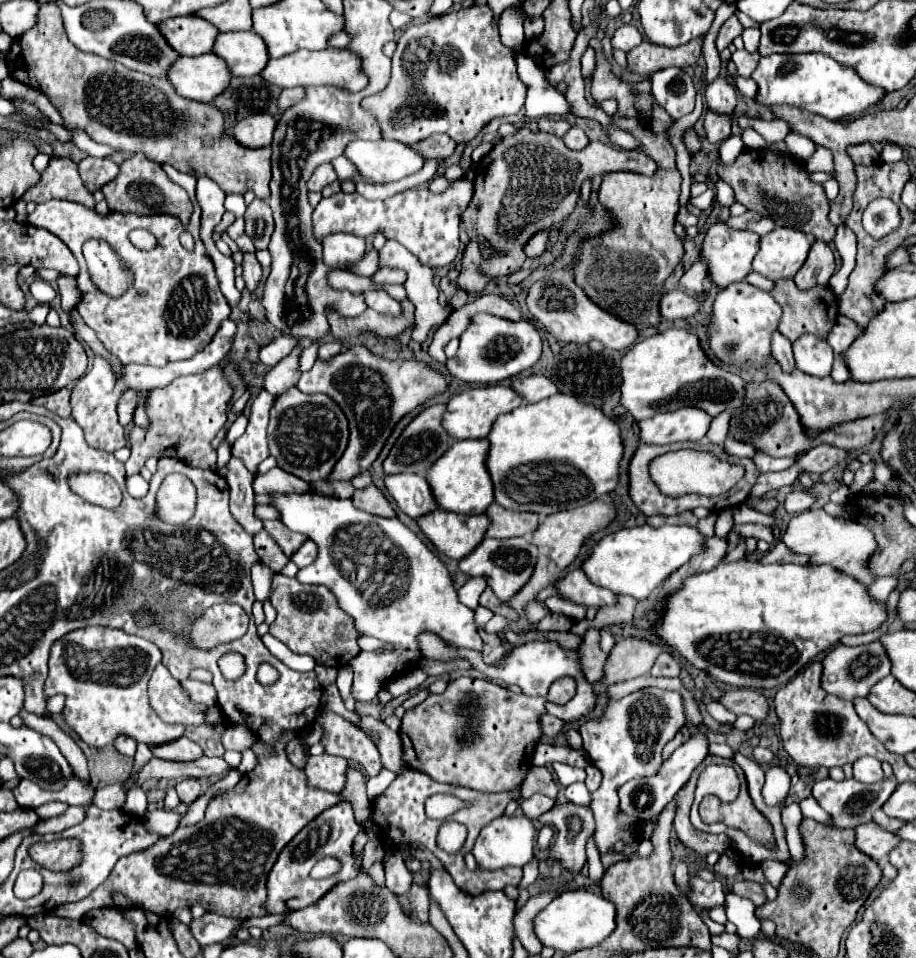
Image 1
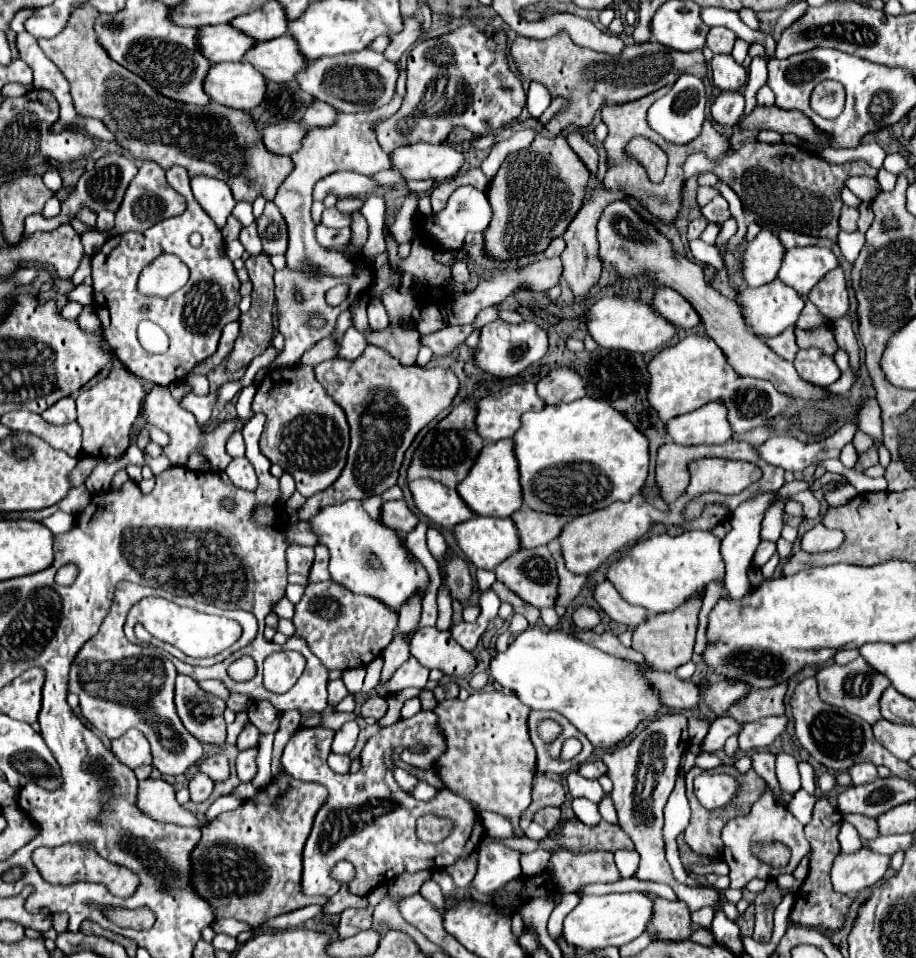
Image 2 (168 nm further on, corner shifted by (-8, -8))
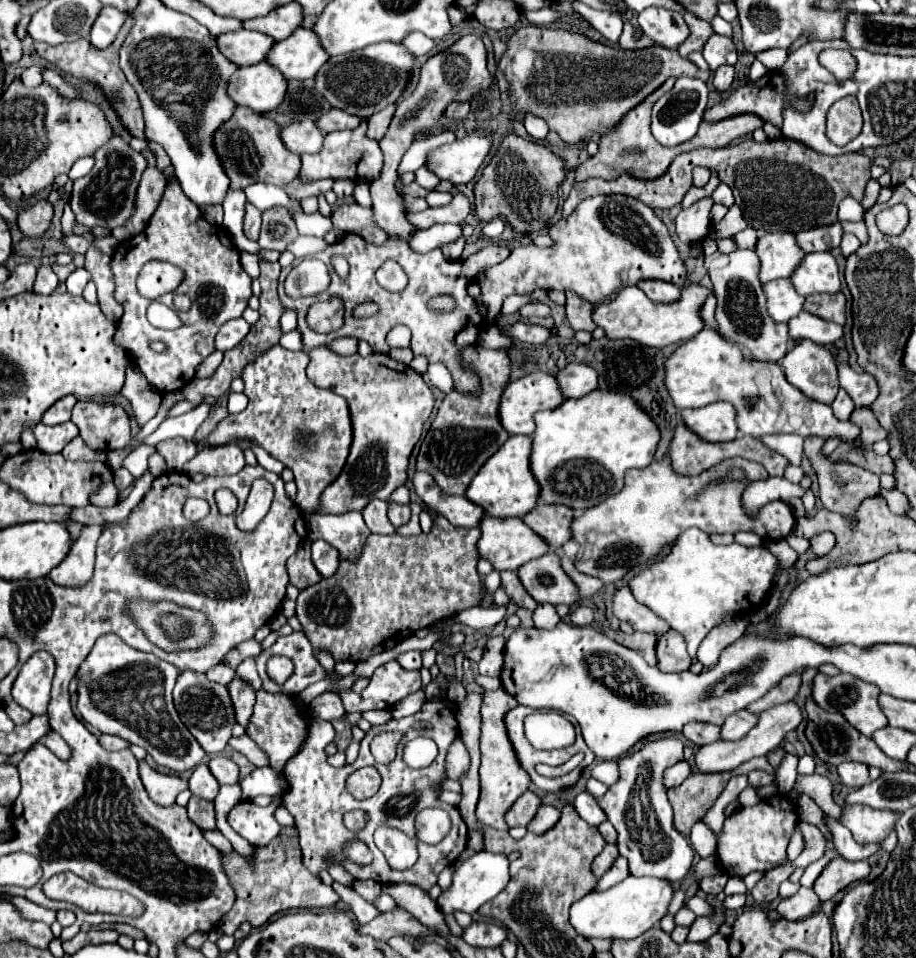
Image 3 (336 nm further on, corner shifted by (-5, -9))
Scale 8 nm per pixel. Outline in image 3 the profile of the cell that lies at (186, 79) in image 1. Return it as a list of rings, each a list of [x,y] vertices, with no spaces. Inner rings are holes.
[[[267,62],[239,68],[229,82],[229,96],[253,112],[267,114],[285,98],[285,76]]]

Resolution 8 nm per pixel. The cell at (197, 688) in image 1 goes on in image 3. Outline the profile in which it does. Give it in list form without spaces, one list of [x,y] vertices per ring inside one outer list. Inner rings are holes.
[[[217,664],[217,668],[209,668],[209,674],[207,674],[209,680],[215,680],[219,684],[229,684],[229,680],[233,680],[233,676],[235,676],[235,670],[225,664]]]

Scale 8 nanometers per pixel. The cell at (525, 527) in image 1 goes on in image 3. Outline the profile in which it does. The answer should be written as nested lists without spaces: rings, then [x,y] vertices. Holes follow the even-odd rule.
[[[537,504],[537,508],[525,514],[523,520],[549,542],[551,550],[555,550],[563,546],[567,540],[571,540],[573,516],[575,516],[573,508],[557,504]]]

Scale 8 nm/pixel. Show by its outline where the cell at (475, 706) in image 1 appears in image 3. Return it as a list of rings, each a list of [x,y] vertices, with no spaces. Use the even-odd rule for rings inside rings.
[[[503,688],[493,690],[493,692],[485,692],[483,694],[483,704],[481,704],[481,718],[483,718],[483,728],[481,728],[481,768],[479,768],[479,776],[481,776],[481,798],[477,802],[477,820],[485,826],[497,828],[497,830],[509,830],[507,822],[505,822],[505,812],[511,808],[511,804],[527,790],[529,786],[529,776],[527,772],[519,766],[513,746],[507,738],[507,730],[505,730],[505,722],[503,716],[507,710],[515,708],[517,700],[513,700],[513,696],[509,696],[509,692],[505,692]]]

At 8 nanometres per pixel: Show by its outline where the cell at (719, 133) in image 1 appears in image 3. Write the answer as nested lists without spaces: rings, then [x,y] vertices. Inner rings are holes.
[[[723,64],[721,68],[715,70],[715,76],[713,76],[713,84],[719,92],[727,92],[731,88],[735,80],[735,68],[729,66],[729,64]]]

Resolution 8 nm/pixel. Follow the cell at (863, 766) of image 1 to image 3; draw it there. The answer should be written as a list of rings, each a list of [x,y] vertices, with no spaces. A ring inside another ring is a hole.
[[[845,762],[845,764],[839,764],[837,766],[837,772],[839,772],[839,778],[841,782],[851,788],[851,790],[857,790],[861,788],[867,778],[869,778],[869,770],[865,764],[859,764],[859,762]]]

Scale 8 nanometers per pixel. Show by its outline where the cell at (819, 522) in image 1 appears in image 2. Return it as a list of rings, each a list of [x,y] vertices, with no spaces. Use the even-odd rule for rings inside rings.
[[[822,523],[814,525],[810,531],[802,535],[800,549],[806,553],[828,553],[832,549],[838,549],[844,541],[844,533],[836,529],[828,529]]]

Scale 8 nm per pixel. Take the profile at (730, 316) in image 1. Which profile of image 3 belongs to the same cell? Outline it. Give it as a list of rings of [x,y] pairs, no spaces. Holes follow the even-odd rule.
[[[773,280],[763,288],[767,294],[767,310],[775,322],[787,322],[803,310],[805,298],[797,294],[791,280]]]

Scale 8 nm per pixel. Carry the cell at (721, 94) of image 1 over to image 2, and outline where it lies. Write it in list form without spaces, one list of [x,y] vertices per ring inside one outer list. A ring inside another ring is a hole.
[[[714,55],[712,61],[712,83],[720,91],[740,91],[746,85],[746,69],[738,65],[732,55]]]

